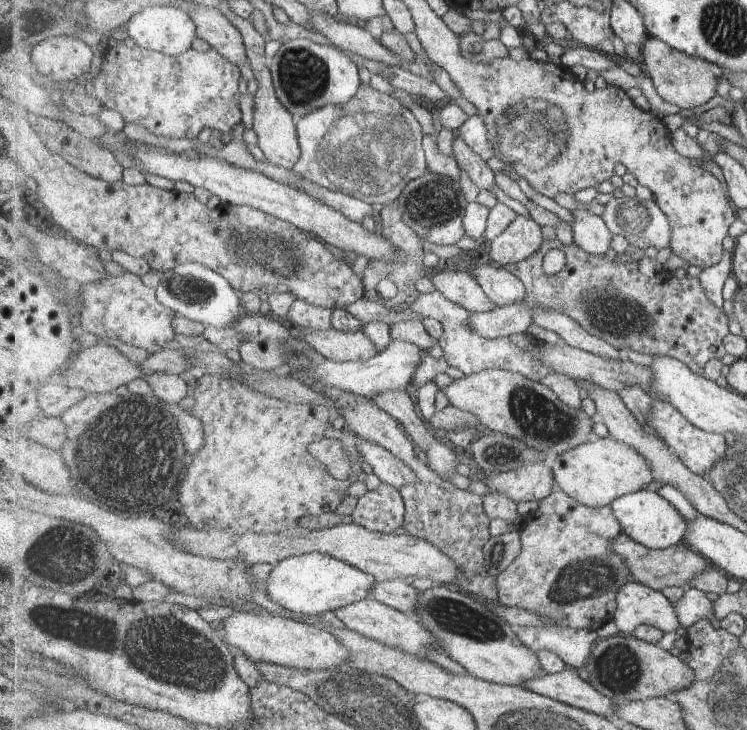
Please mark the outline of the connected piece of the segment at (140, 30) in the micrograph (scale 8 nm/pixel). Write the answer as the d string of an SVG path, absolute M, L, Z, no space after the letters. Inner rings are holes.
M154 6L141 12L139 18L133 18L127 24L129 36L145 50L155 50L165 55L179 56L187 52L193 44L193 40L199 38L197 34L197 24L193 22L191 14L175 6Z

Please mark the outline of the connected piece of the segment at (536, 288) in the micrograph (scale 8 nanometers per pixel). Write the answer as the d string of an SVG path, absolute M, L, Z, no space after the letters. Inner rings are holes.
M544 240L541 248L527 260L502 266L518 278L526 289L524 302L513 302L511 305L499 306L495 310L485 313L473 313L470 316L470 326L473 332L485 336L485 338L503 337L513 335L521 337L525 334L527 326L531 326L535 320L535 310L554 310L571 316L589 334L597 336L599 340L605 340L613 348L623 351L635 350L639 353L654 356L670 356L687 364L691 372L703 376L703 370L709 360L723 358L727 354L725 340L729 334L729 317L707 296L707 292L701 284L700 277L685 275L677 278L673 273L662 270L654 277L647 277L639 270L639 260L633 261L625 252L616 254L612 259L601 254L589 254L583 250L577 242L563 244L561 240ZM551 248L561 248L567 254L567 264L557 274L547 274L544 270L544 260Z

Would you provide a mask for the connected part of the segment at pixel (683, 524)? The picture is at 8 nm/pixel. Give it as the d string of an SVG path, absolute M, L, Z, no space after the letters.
M641 489L617 498L611 505L617 520L623 526L623 531L633 540L637 540L637 542L650 548L667 549L671 546L678 546L688 534L687 519L679 513L679 510L671 502L657 494L657 491Z

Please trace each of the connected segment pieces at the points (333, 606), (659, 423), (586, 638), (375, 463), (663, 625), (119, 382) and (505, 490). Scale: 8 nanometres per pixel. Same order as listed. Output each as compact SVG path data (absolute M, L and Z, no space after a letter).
M323 552L307 553L278 562L265 580L263 590L271 601L281 605L289 612L319 616L333 612L371 597L373 586L379 580L345 562Z
M655 400L649 416L644 419L646 428L652 428L659 432L661 438L667 440L667 444L681 460L698 475L708 477L713 467L717 466L726 457L729 451L725 436L719 433L710 433L698 426L695 426L686 416L683 416L675 406L666 401Z
M518 626L516 632L523 642L538 655L543 650L562 654L563 660L575 668L584 667L590 663L591 650L599 640L599 634L594 629L553 626Z
M352 434L355 438L357 449L364 460L372 467L374 474L385 484L402 489L409 484L417 482L415 470L395 456L390 450L373 444L363 437Z
M637 580L627 584L627 586L623 586L623 590L617 592L615 598L617 598L617 612L615 612L613 621L622 634L633 635L635 629L641 625L657 627L664 633L675 632L681 626L674 603L669 602L662 591L655 590Z
M109 344L81 350L73 362L69 380L87 392L113 392L131 384L135 378L147 378L137 364L129 361L119 350Z
M541 463L509 472L490 473L484 482L490 492L501 492L516 503L545 500L556 487L553 470Z

